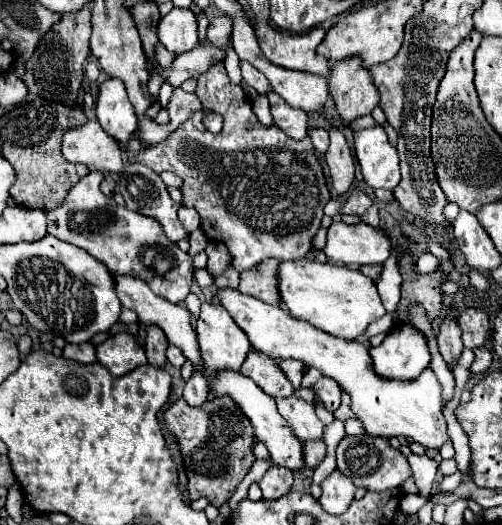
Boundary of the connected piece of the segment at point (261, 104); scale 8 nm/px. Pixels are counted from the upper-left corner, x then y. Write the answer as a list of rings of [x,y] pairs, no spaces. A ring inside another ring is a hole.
[[[257,95],[253,101],[253,109],[255,109],[255,115],[259,117],[259,121],[263,121],[263,125],[271,125],[271,113],[269,113],[269,99],[265,95]]]

